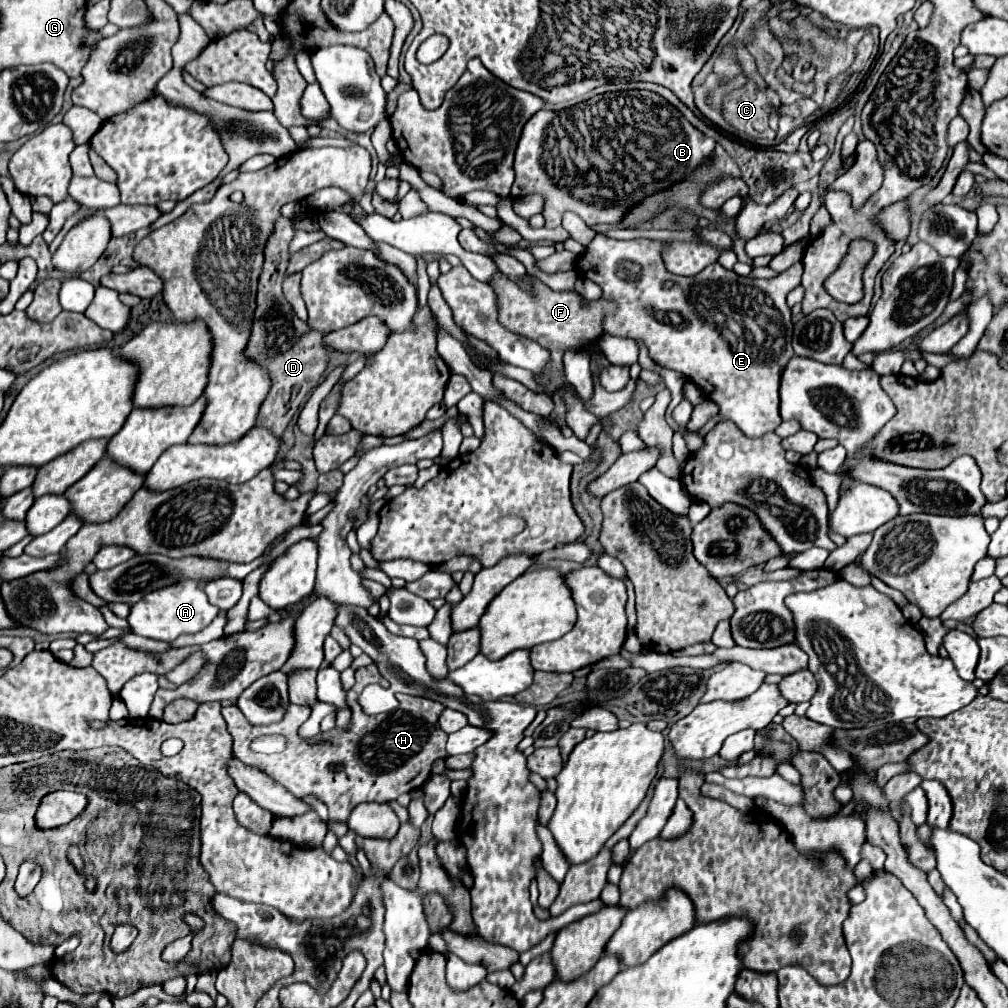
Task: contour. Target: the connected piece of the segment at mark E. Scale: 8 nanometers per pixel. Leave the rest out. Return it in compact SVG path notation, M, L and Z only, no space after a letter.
M598 233L588 245L586 253L578 257L578 271L598 283L604 291L602 297L616 299L616 315L608 315L606 333L640 339L652 361L666 369L674 369L696 383L702 395L720 407L720 415L736 423L746 437L762 437L774 431L782 419L778 413L780 403L780 375L788 361L794 357L792 349L792 319L786 305L786 295L800 285L802 263L792 265L772 279L740 277L718 263L708 265L694 277L680 277L666 269L662 259L662 243L652 239L618 241Z

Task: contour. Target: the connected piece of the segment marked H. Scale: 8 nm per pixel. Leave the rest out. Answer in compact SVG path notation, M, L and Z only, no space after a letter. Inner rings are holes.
M368 665L368 667L360 667L356 671L356 683L354 687L348 691L348 703L352 707L352 725L348 731L342 729L332 729L328 733L320 733L308 741L304 741L298 735L298 727L310 717L310 709L308 707L300 707L300 705L290 705L284 719L280 723L268 725L268 727L252 727L242 711L234 705L230 707L222 707L222 717L228 725L228 733L234 739L234 755L250 765L256 767L260 771L264 771L270 779L274 779L276 783L284 785L292 795L296 797L304 797L304 795L316 795L318 799L322 799L328 809L330 809L330 817L336 821L346 821L348 813L352 811L352 807L356 807L358 803L364 801L392 801L398 799L402 793L408 793L412 789L418 789L424 785L424 781L430 775L430 767L436 759L448 759L446 753L446 733L440 731L438 727L438 717L444 711L444 705L426 697L418 697L418 695L404 695L398 693L400 705L396 711L392 713L380 713L380 715L366 715L362 711L362 707L358 705L358 695L362 693L362 689L370 683L382 683L384 687L390 687L390 683L380 675L376 665ZM268 733L280 733L286 737L286 749L282 753L272 753L272 755L262 755L262 753L254 753L250 751L250 741L258 735L268 735Z

